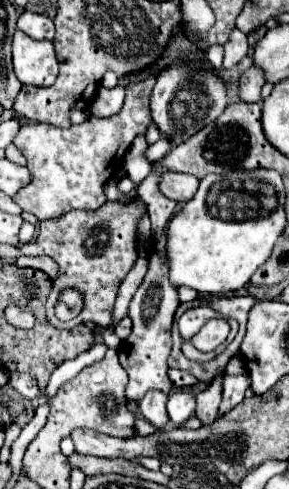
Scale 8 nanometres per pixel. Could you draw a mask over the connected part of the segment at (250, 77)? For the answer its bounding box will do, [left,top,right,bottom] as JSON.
[239,65,265,103]

